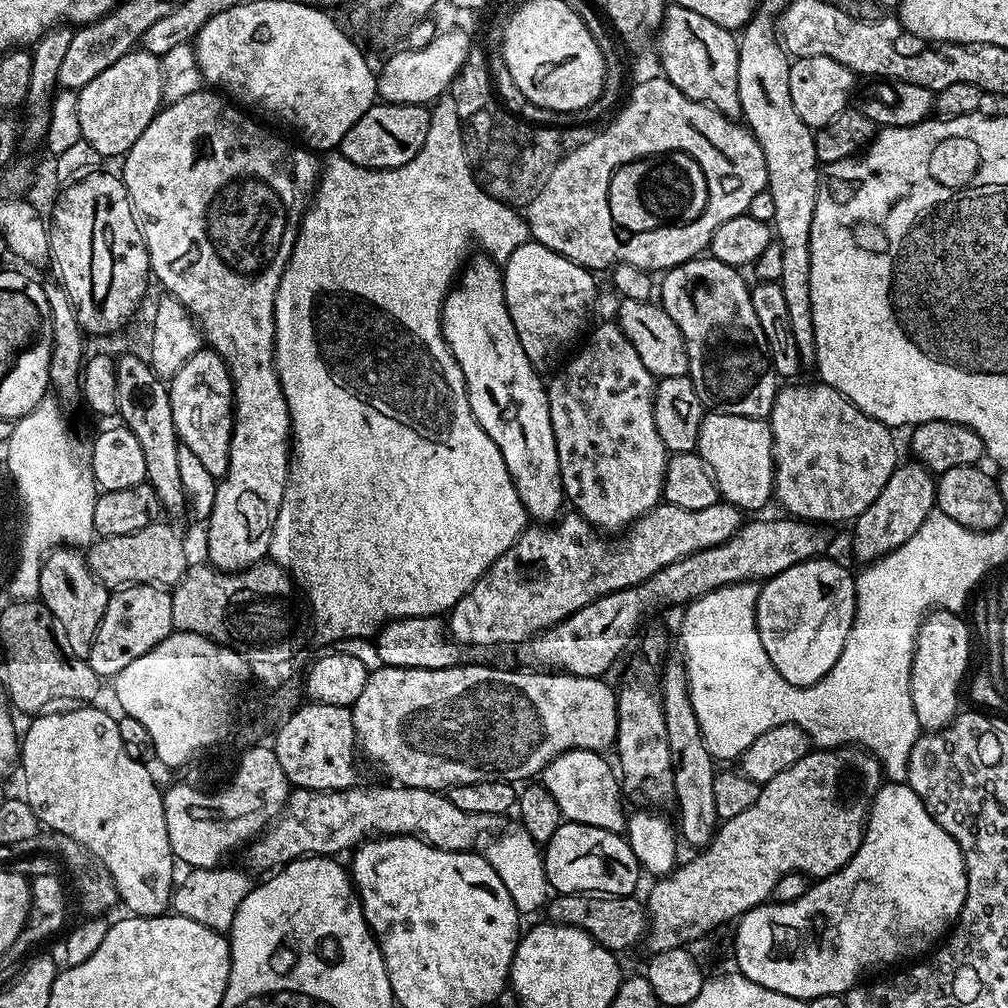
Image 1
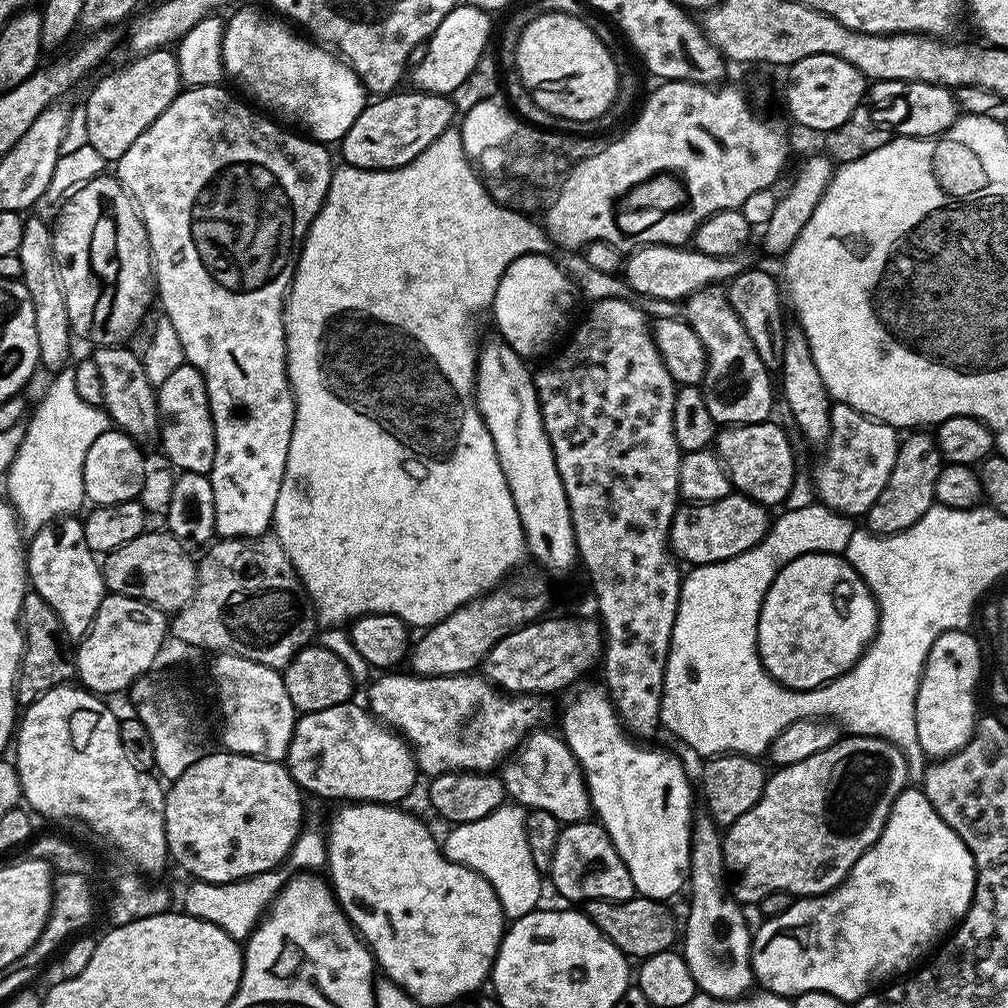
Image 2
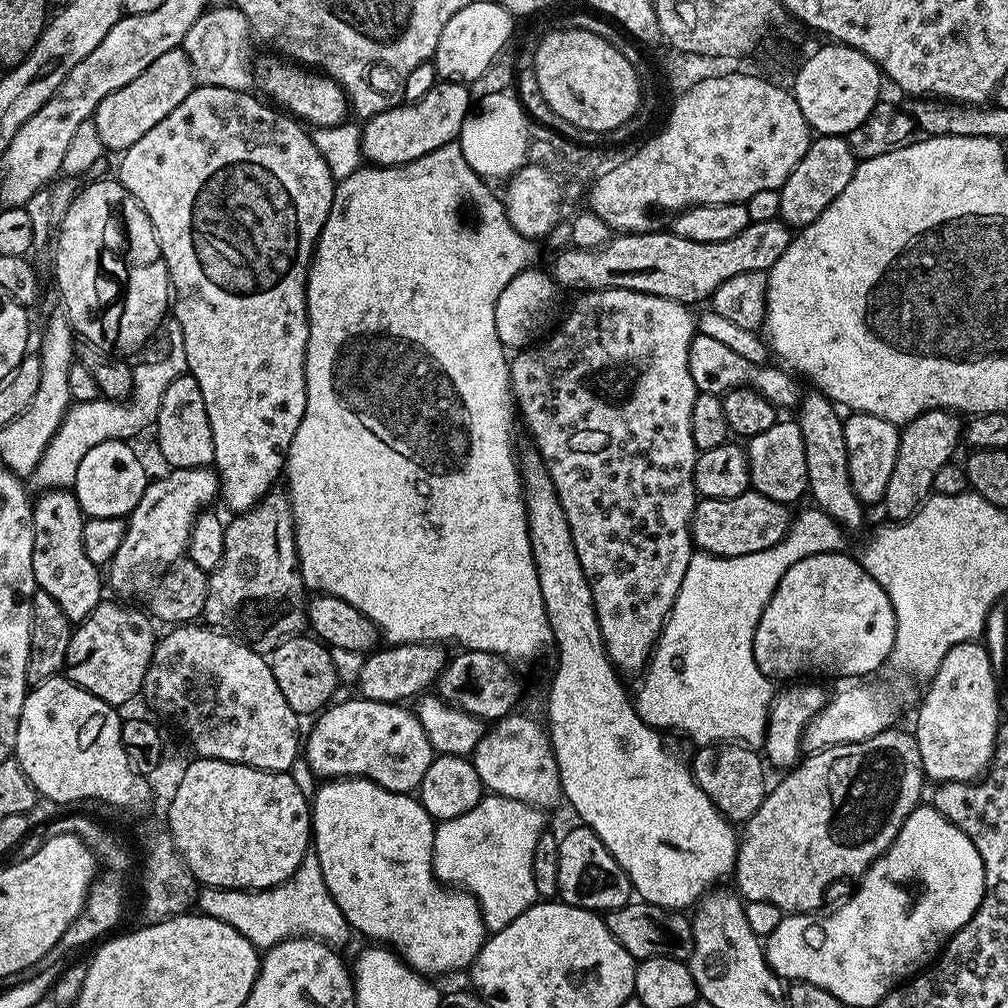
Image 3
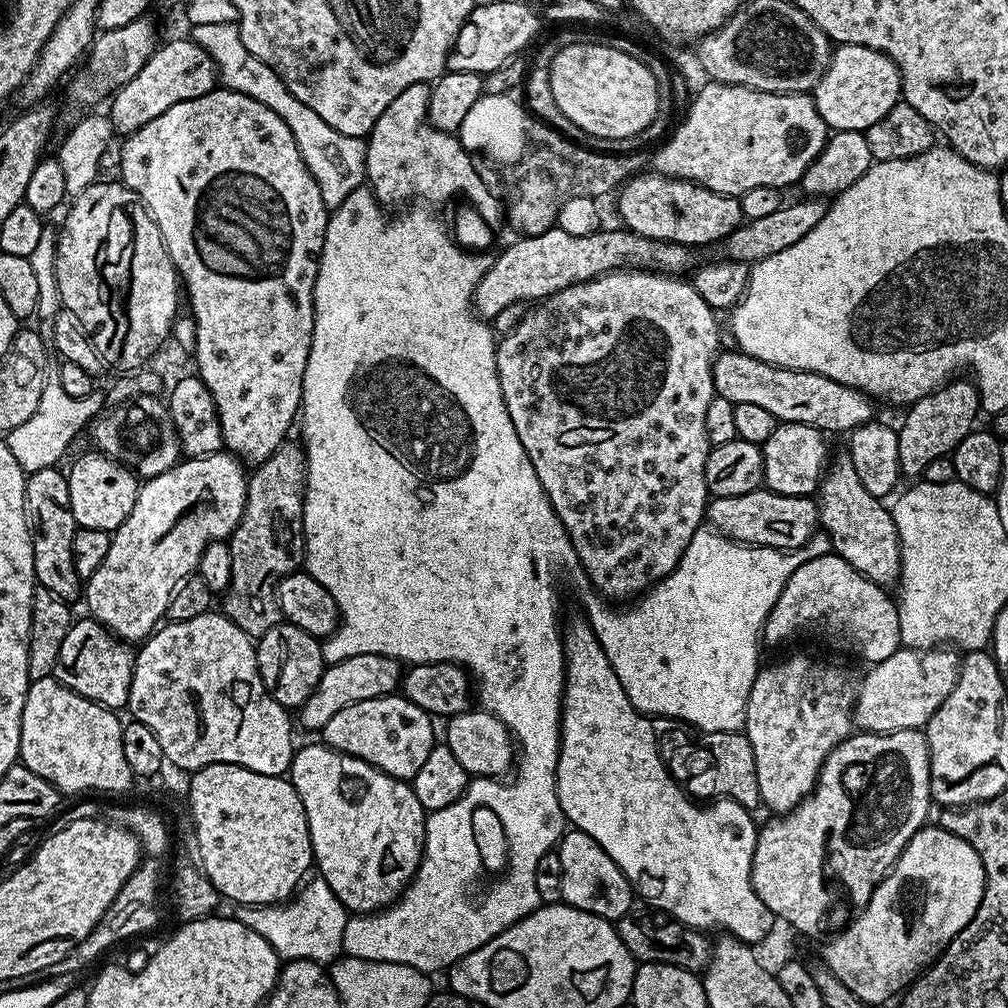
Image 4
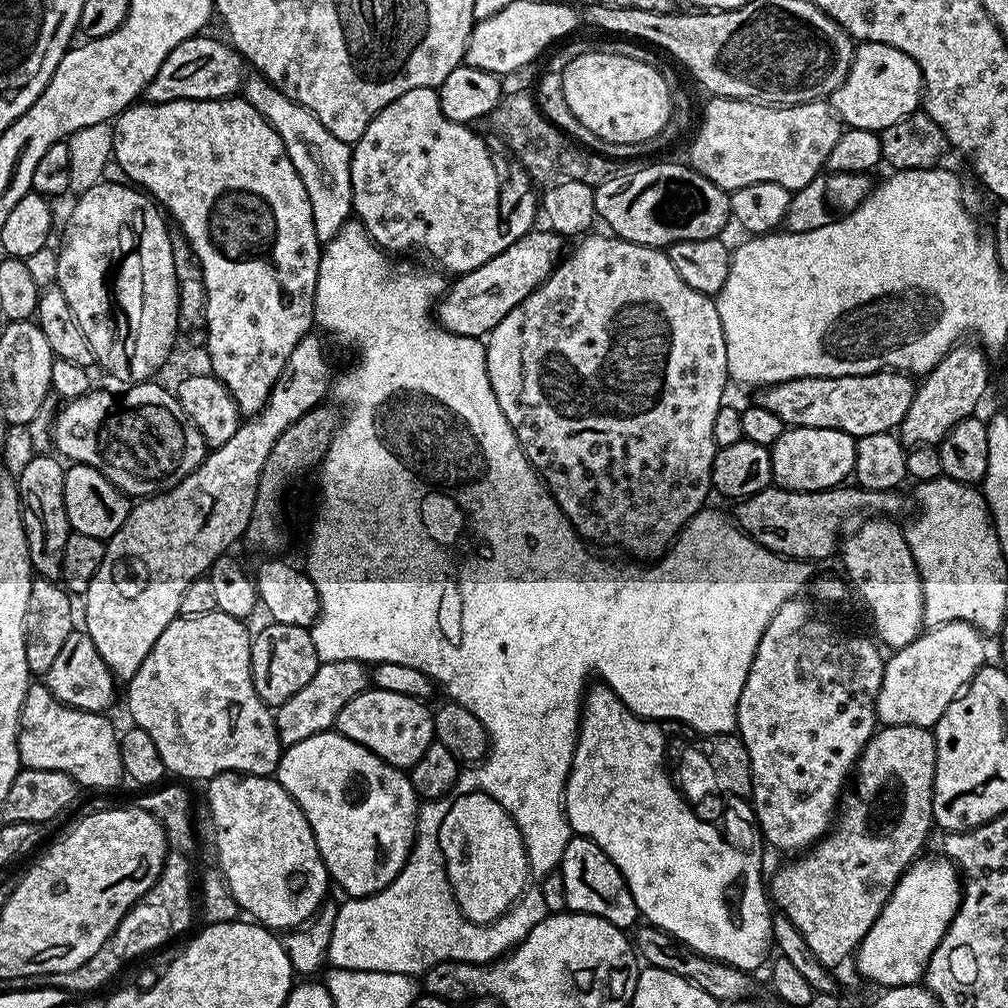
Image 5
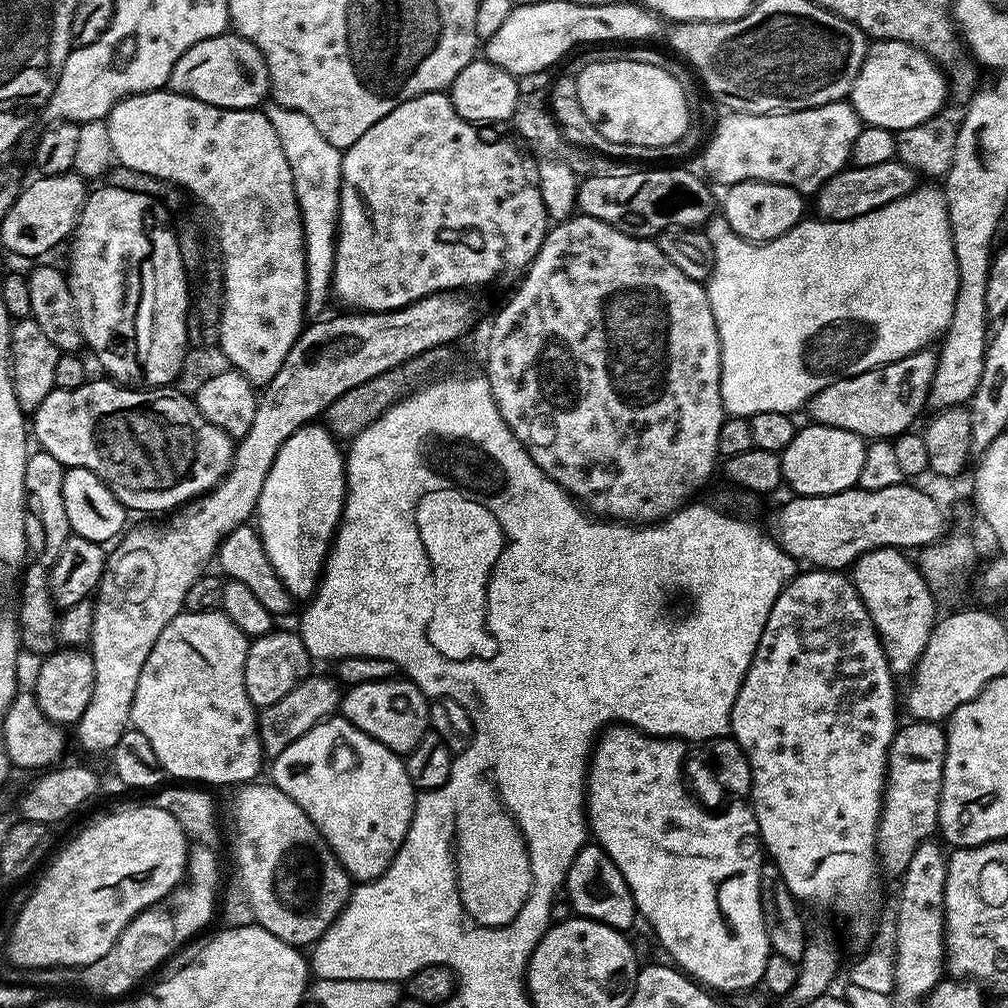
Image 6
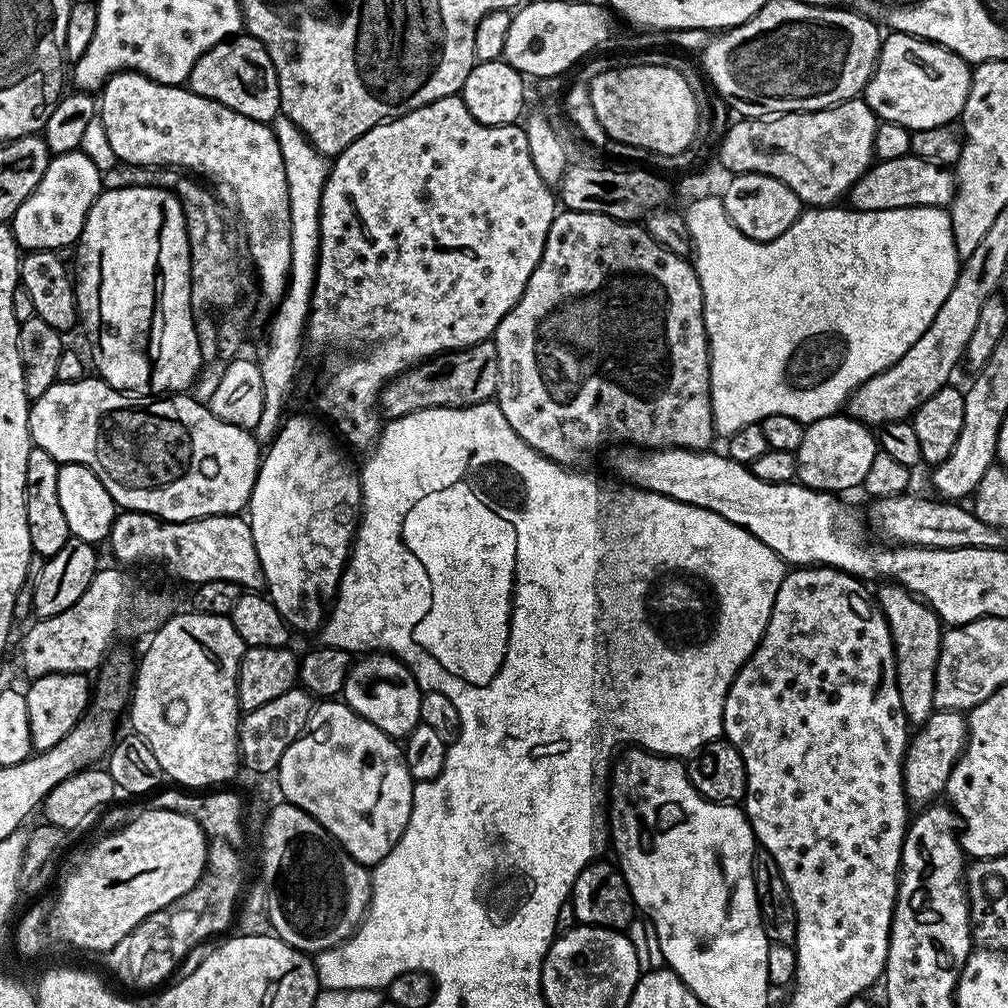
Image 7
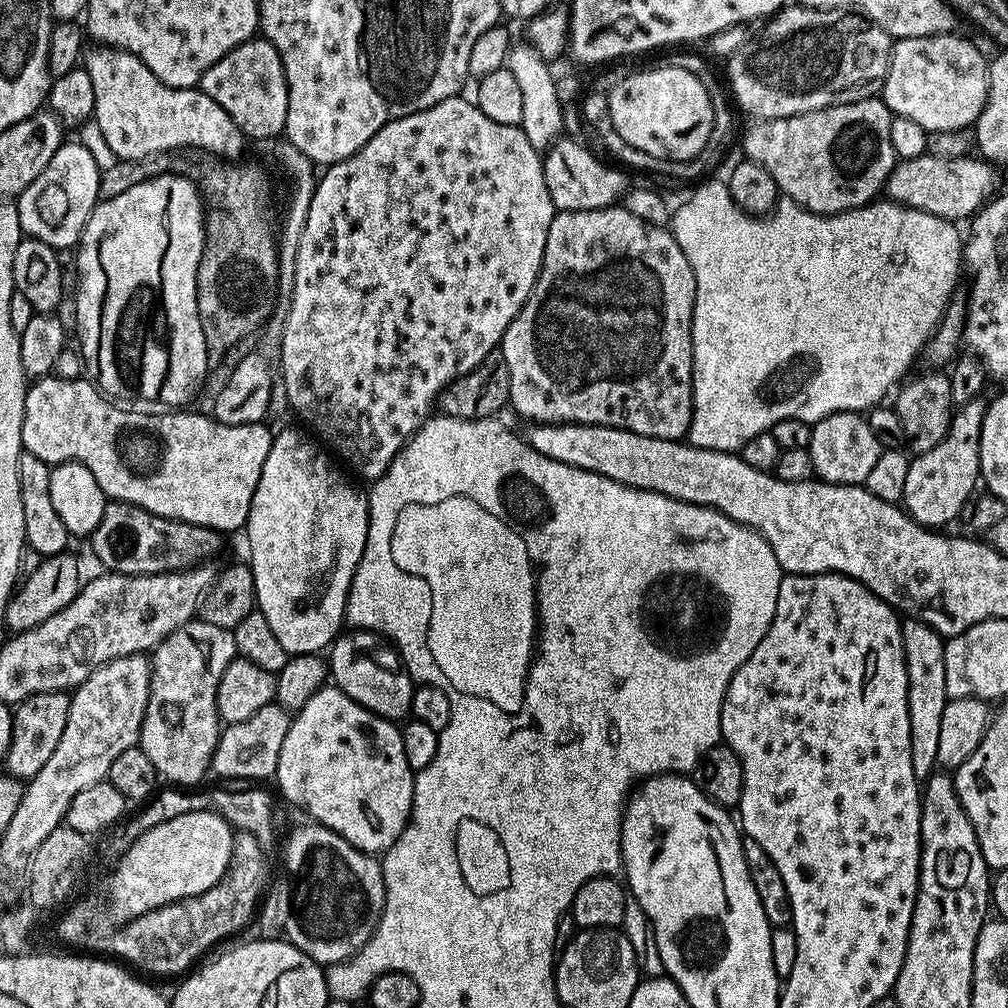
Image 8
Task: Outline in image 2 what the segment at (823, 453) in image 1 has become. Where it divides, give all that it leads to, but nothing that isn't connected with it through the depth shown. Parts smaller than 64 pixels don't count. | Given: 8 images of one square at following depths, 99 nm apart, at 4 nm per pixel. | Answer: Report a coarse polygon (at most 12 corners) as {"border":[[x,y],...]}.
{"border":[[839,402],[819,503],[863,517],[894,470],[897,429]]}

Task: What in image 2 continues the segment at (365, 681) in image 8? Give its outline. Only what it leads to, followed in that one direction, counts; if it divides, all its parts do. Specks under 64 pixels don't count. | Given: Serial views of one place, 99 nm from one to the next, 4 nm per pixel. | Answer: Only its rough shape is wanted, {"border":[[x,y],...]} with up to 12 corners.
{"border":[[356,702],[297,715],[309,797],[399,805],[412,745]]}

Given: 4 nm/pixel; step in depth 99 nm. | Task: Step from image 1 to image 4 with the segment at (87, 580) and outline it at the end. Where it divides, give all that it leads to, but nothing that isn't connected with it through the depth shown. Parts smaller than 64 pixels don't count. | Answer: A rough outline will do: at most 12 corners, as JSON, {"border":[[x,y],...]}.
{"border":[[31,473],[24,509],[39,587],[76,602],[68,477]]}

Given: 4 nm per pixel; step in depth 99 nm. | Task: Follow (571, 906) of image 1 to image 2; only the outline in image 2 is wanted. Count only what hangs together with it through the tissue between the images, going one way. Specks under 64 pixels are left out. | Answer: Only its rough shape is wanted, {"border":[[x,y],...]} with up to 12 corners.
{"border":[[637,894],[589,900],[590,922],[629,958],[669,951],[678,916]]}

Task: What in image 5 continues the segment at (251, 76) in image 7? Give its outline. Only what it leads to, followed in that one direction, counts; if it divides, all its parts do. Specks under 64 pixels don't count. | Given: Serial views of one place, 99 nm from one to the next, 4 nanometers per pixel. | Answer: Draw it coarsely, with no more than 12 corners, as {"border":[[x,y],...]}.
{"border":[[192,36],[166,54],[151,103],[227,100],[246,61],[231,43]]}

